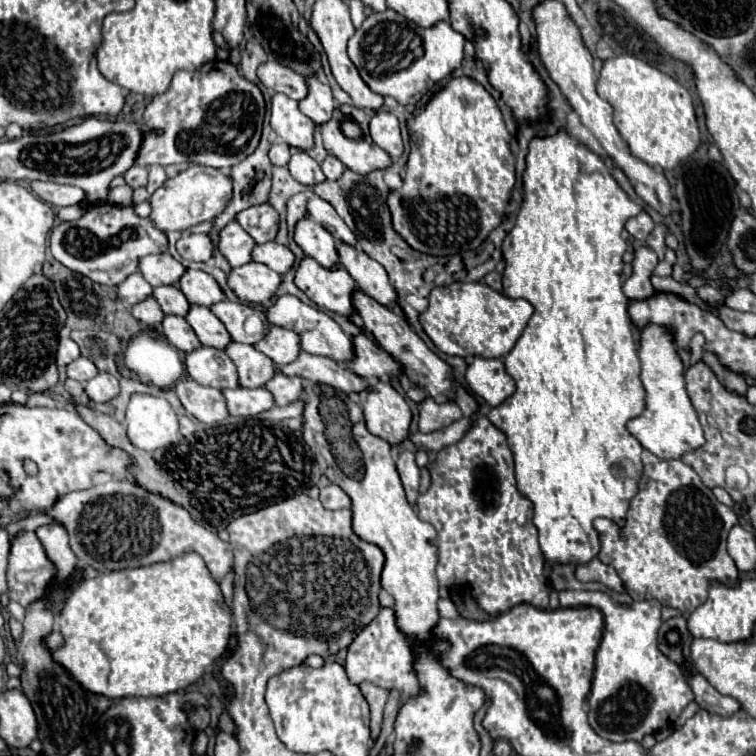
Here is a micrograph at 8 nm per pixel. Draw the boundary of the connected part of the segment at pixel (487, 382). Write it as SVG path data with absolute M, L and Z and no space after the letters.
M474 357L466 371L470 389L480 395L488 405L496 407L514 393L514 379L506 373L502 359Z

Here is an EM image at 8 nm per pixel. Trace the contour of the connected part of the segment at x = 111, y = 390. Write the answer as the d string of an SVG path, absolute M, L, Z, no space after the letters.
M98 373L94 379L90 379L86 383L86 393L92 401L96 403L106 403L110 399L114 399L120 391L118 379L110 373Z

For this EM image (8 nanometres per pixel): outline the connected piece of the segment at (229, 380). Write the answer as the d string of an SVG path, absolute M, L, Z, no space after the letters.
M202 345L186 353L184 365L186 373L200 385L210 385L216 389L238 387L238 375L234 363L230 361L230 357L226 357L222 349Z

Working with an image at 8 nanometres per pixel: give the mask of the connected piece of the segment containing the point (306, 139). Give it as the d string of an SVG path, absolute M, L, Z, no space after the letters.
M276 93L272 97L272 115L270 125L280 139L284 139L290 147L308 151L314 145L314 121L306 117L294 99L284 93Z

